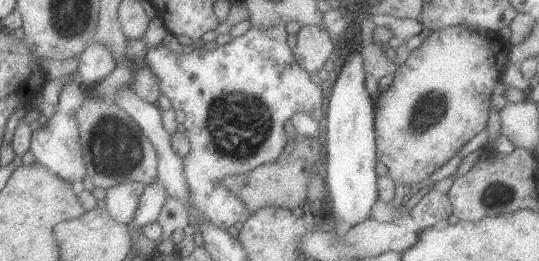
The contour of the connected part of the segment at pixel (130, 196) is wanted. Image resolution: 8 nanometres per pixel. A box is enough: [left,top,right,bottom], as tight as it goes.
[107,182,147,224]

